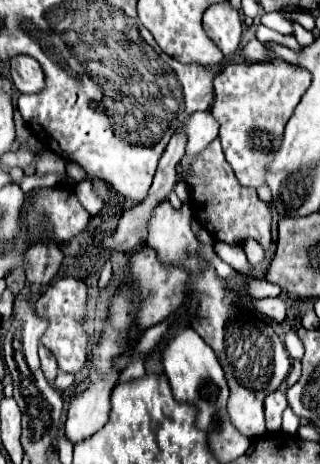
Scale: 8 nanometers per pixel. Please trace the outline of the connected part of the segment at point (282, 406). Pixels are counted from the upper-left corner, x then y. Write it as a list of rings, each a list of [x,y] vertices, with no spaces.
[[[281,389],[273,391],[265,399],[265,421],[267,421],[267,431],[279,431],[281,429],[281,415],[287,409],[287,399]]]

